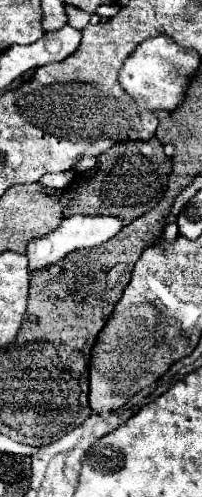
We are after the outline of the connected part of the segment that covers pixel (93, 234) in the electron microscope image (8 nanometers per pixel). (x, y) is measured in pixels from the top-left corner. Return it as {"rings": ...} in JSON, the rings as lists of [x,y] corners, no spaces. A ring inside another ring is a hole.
{"rings":[[[70,216],[70,218],[64,218],[62,224],[58,228],[54,228],[54,232],[48,232],[46,236],[32,240],[32,244],[26,248],[26,256],[30,260],[30,272],[34,272],[38,268],[46,268],[74,250],[104,244],[106,240],[116,236],[120,232],[120,228],[122,228],[122,222],[112,216]]]}

